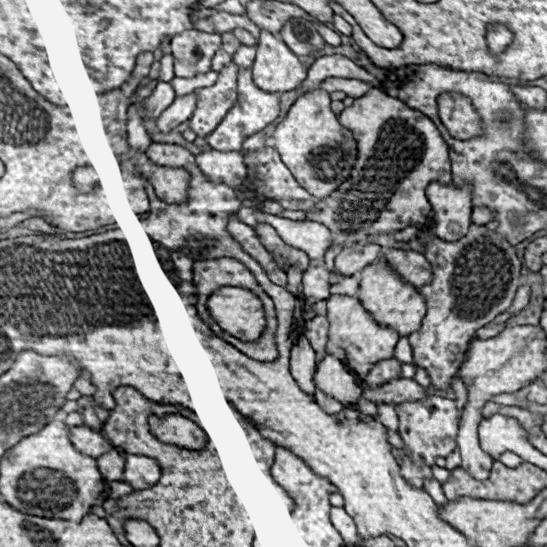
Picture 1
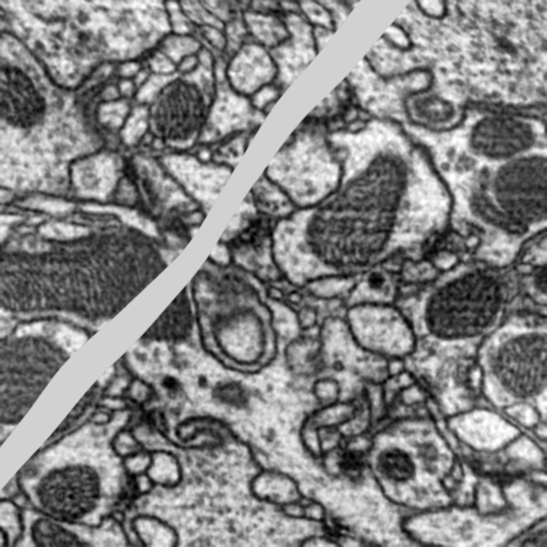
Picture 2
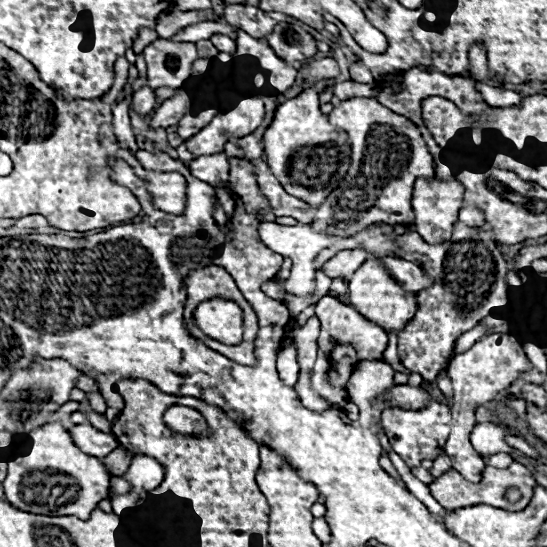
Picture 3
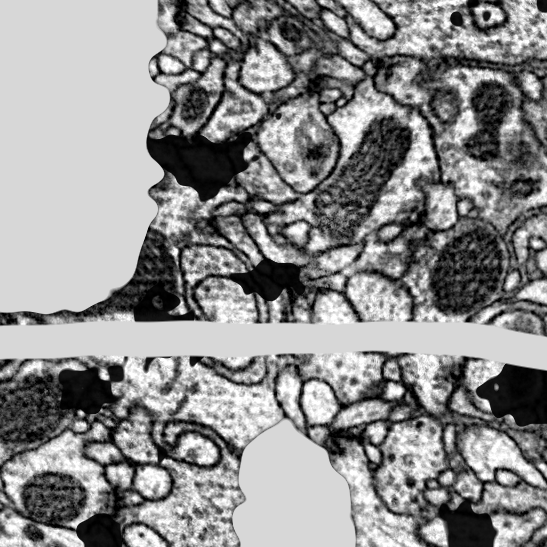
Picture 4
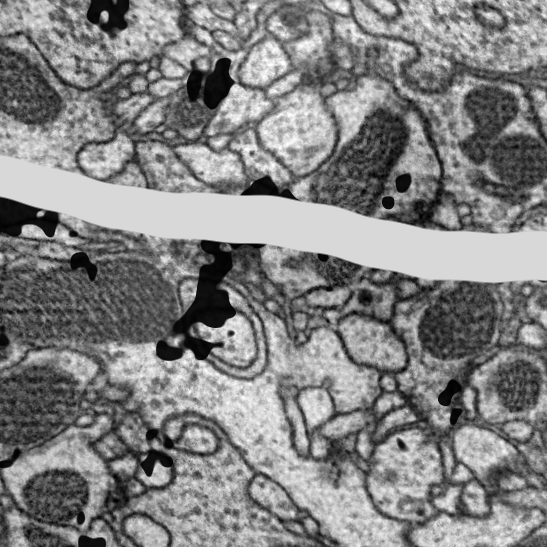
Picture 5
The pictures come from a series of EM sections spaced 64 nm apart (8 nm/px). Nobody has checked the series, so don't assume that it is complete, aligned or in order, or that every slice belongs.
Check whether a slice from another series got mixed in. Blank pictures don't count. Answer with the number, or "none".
none

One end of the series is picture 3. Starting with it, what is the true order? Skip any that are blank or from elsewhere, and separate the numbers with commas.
3, 1, 4, 5, 2

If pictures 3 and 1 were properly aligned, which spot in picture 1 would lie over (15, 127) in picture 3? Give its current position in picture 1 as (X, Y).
(6, 131)

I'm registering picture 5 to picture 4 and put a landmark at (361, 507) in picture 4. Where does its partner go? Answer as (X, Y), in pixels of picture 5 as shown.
(359, 512)

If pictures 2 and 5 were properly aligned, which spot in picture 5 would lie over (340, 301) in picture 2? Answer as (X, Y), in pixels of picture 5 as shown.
(328, 316)

